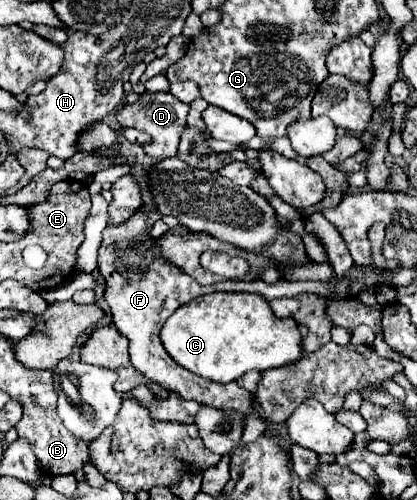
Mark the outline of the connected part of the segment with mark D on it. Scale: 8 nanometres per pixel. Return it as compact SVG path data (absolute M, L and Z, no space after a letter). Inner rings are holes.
M143 92L135 104L125 104L121 110L115 112L117 122L123 128L137 128L147 132L153 138L153 144L145 146L145 152L153 158L169 158L177 154L179 136L187 126L187 112L189 104L179 102L171 92Z

